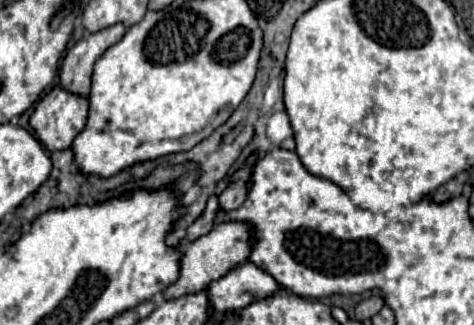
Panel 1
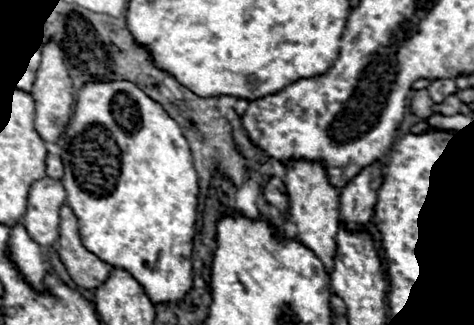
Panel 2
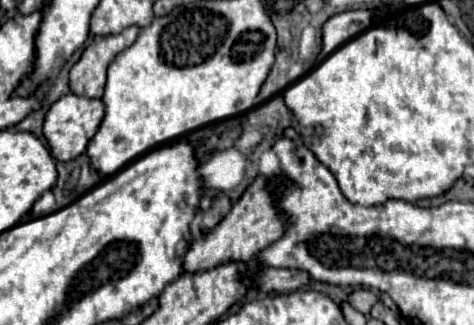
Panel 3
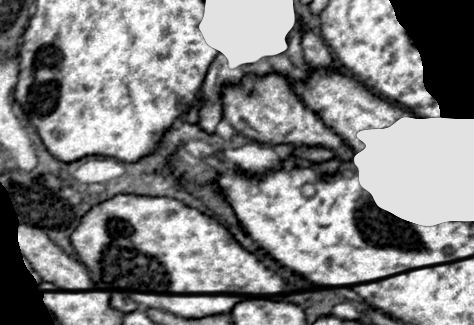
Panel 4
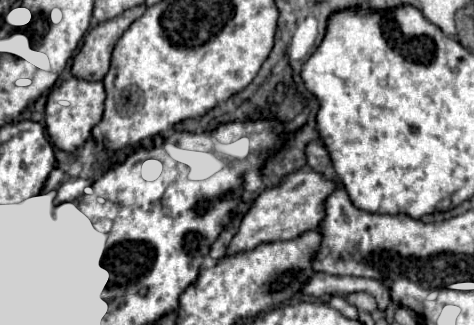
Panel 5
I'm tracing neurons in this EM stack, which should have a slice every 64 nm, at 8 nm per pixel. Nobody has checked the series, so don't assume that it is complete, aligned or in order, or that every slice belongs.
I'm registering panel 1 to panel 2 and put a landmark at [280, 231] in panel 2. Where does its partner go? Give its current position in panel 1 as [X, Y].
[192, 229]

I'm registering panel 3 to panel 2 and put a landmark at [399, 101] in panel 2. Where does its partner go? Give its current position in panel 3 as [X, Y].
[356, 279]

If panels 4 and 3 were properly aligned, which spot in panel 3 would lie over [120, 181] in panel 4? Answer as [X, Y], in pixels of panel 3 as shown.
[289, 64]

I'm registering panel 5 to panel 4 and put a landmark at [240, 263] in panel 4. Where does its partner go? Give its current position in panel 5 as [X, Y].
[157, 123]

